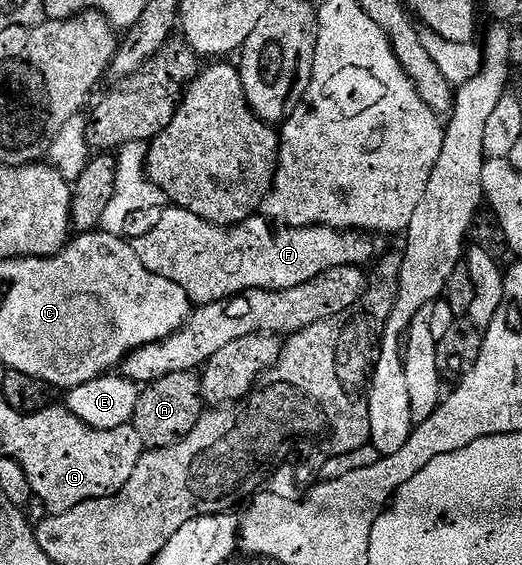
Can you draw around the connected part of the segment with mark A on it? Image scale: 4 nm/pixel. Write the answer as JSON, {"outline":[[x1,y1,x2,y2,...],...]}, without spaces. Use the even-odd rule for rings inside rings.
{"outline":[[195,371,172,372,160,380,149,383,139,393,132,425,140,436,143,447,171,446,180,441,201,420,204,413,204,395,201,377]]}

